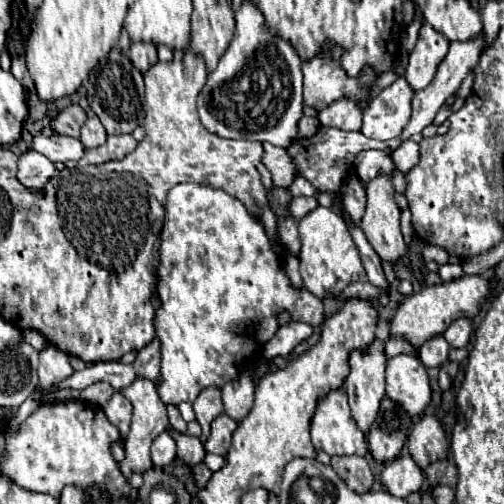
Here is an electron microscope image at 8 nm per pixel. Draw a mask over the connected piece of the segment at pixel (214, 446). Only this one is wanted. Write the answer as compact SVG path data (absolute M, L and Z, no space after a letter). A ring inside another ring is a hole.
M220 414L220 416L212 422L210 438L208 438L208 442L204 444L206 452L214 452L214 454L220 454L220 456L226 456L226 452L230 450L230 442L232 442L234 428L238 428L236 420L232 420L232 418L226 416L226 414Z

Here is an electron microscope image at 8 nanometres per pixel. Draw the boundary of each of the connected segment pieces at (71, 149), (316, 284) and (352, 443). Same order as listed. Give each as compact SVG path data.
M42 132L34 134L32 138L32 150L44 154L52 162L70 162L70 160L80 160L84 154L84 148L80 140L70 138L70 136L44 136Z
M318 206L300 220L298 230L300 230L300 242L302 242L300 276L304 280L304 288L308 288L318 298L326 298L342 292L348 284L358 280L364 268L360 262L358 250L352 242L352 236L348 234L348 226L340 214L336 214L330 208Z
M332 390L326 396L326 400L318 404L310 432L314 448L326 452L328 456L368 454L368 448L364 444L364 434L358 430L350 414L348 397L343 390Z

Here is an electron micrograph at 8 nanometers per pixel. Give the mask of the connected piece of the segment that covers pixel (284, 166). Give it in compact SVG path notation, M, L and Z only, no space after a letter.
M262 144L264 154L262 154L262 164L270 170L274 186L288 188L296 176L296 166L292 164L292 158L286 154L284 148L276 148L272 144Z

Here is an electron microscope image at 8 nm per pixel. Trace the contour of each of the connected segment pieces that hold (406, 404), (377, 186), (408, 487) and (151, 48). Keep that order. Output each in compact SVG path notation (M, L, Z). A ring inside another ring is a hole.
M398 354L386 364L386 396L410 414L422 414L430 404L430 380L422 362L412 354Z
M378 176L372 182L368 182L366 184L366 196L368 196L368 204L366 204L366 212L364 212L364 218L360 222L360 228L366 234L372 248L376 250L376 254L380 256L380 260L394 266L406 254L406 244L402 240L402 234L400 234L400 208L394 202L392 178L390 176Z
M398 456L384 464L380 480L392 496L406 498L408 494L418 492L422 488L424 476L410 456Z
M136 42L130 46L130 50L126 52L128 58L132 60L132 64L140 70L146 72L150 66L154 66L158 62L158 52L156 52L156 44L146 44L146 42Z

